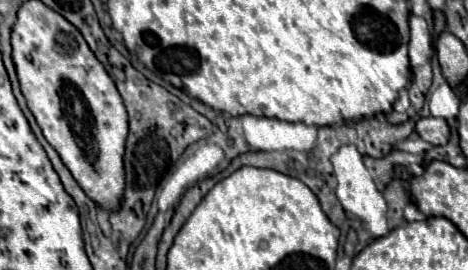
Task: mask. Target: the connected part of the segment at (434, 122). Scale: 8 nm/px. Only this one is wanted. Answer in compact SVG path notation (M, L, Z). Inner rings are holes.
M425 117L417 121L417 133L423 137L423 141L431 145L447 145L451 137L451 129L445 119L437 117Z

